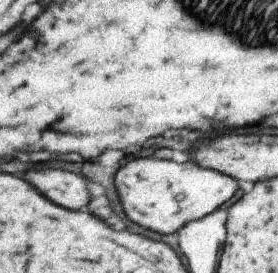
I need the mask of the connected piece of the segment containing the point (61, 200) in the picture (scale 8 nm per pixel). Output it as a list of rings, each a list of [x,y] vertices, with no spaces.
[[[40,168],[40,170],[28,170],[22,172],[22,178],[26,182],[30,182],[38,194],[46,196],[46,200],[66,208],[66,210],[76,210],[84,208],[88,202],[88,196],[95,192],[86,190],[86,180],[82,176],[74,176],[62,170],[48,170],[48,168]]]

